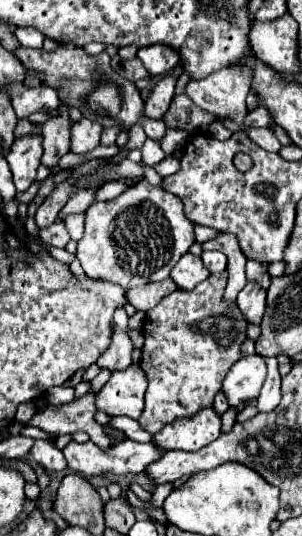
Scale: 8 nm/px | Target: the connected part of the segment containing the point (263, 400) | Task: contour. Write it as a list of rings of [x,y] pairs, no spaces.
[[[267,358],[265,362],[267,362],[267,378],[257,398],[259,412],[271,412],[281,400],[281,376],[277,370],[277,358]]]

